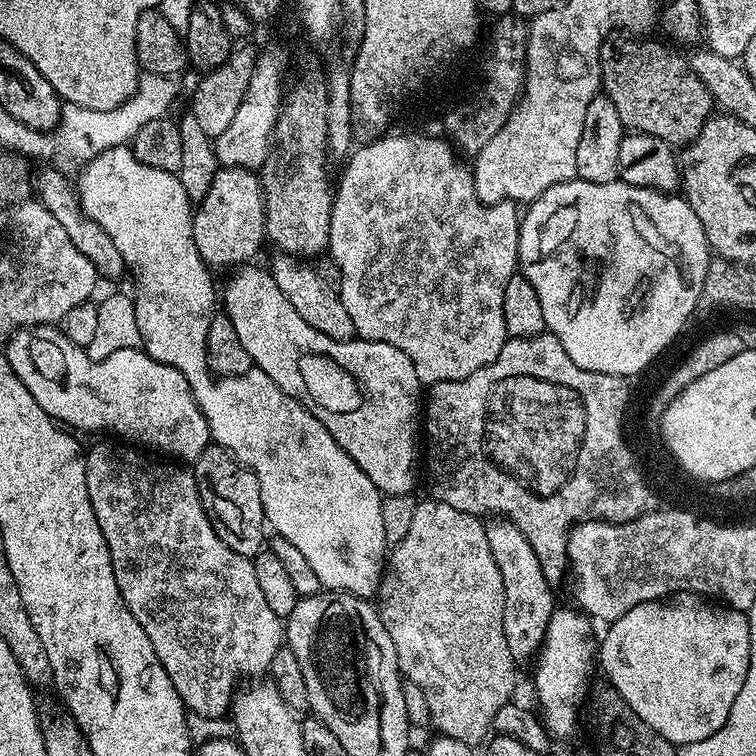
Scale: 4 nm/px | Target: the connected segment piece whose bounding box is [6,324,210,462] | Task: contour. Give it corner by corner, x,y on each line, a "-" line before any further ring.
39,324
36,328
20,328
7,337
6,344
6,355
18,382
22,382
22,386
26,386
30,394
34,394
34,402
38,402
38,406
42,406
46,414
50,414
53,420
69,429
77,433
111,434
121,441
131,442
144,450
155,450
180,462
195,462
198,454
210,446
208,423
200,415
200,407
190,386
183,382
168,384
170,369
162,362
150,358
140,348
114,350
114,354
106,358
91,360
85,349
74,346
70,338
61,334
59,327
47,324

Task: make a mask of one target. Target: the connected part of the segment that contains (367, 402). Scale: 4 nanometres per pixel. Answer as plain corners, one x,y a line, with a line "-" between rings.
241,266
229,275
232,277
229,278
228,285
222,288
222,312
223,315
230,318
234,331
238,333
238,338
242,341
242,346
246,346
246,354
250,354
253,365
265,372
273,380
274,386
278,386
286,394
290,394
290,398
294,398
302,407
310,410
310,414
314,414
314,418
318,418
318,422
322,422
322,426
326,426
326,430
330,430
334,442
338,442
338,446
342,446
342,450
346,450
346,454
350,454
350,458
354,458
354,462
358,462
358,466
366,474
366,478
370,478
370,482
374,482
374,486
381,494
384,496
409,495
413,491
411,488
416,484
416,463
419,460
421,463
422,460
422,385
414,370
414,362
410,362
410,358
406,358
406,354
402,354
402,350
398,350
386,342
374,342
359,338
335,340
314,330
314,326
310,326
310,322
306,322
306,318
302,318
302,314
298,314
298,310
294,310
294,306
290,306
290,298
286,298
286,294
282,294
282,290
278,290
278,282
274,282
271,271
267,267
252,267
256,266

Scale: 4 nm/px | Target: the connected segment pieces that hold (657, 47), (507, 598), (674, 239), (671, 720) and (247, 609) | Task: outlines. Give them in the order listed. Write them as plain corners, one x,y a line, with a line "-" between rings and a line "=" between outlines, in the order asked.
624,34
609,36
600,47
600,86
603,95
614,102
618,118
622,118
628,132
650,134
654,138
662,138
669,146
683,146
698,138
702,126
713,115
712,95
702,78
690,70
687,55
679,56
675,47
648,39
652,38
629,38
=
503,518
493,519
493,524
487,525
490,552
494,554
494,562
498,562
498,574
502,574
502,586
504,587
504,601
502,602
502,630
506,630
506,644
510,646
510,654
516,661
531,661
539,653
541,644
544,643
544,635
548,629
548,623
553,612
558,607
558,601
552,597
553,585
549,584
546,574
542,574
542,566
538,562
538,554
529,548
526,534
518,530
509,520
=
579,178
567,180
558,186
550,186
550,190
543,192
537,200
531,201
527,208
528,213
523,213
520,222
518,268
524,279
530,282
530,286
534,286
534,294
538,294
538,316
539,319
544,319
543,327
556,336
558,342
562,342
562,350
570,354
572,361
582,366
582,370
617,374
625,378
631,376
629,372
636,376
639,372
646,371
675,342
676,335
687,326
692,311
697,311
700,303
700,292
704,288
704,278
710,263
710,249
706,234
702,230
702,222
698,222
698,214
694,214
683,195
630,186
619,178
611,180
609,184
594,184
=
677,592
667,598
650,600
634,606
634,610
622,614
622,618
607,625
606,631
608,633
605,634
604,640
602,636
598,644
599,667
604,667
604,672
608,675
605,676
607,683
613,684
618,690
618,694
622,694
622,698
626,698
630,710
634,710
634,714
638,714
638,718
642,718
642,722
646,722
646,726
650,726
655,732
662,734
662,738
666,738
671,744
677,746
690,742
702,742
702,738
710,738
718,730
722,730
726,718
730,718
730,708
734,706
734,698
738,698
738,694
746,682
746,674
750,666
750,626
745,613
739,612
737,608
721,606
711,599
696,596
692,592
=
108,438
101,440
104,441
94,445
92,449
89,447
84,454
86,490
90,494
90,506
94,506
94,518
98,518
98,530
102,530
102,538
106,538
106,546
110,550
110,562
114,566
114,578
118,582
118,590
122,594
124,604
130,610
130,614
134,614
138,626
146,630
146,638
150,638
150,646
154,646
154,654
158,654
158,662
162,662
166,674
170,674
170,682
174,682
174,690
178,690
185,709
200,715
223,717
232,707
232,701
238,691
236,683
239,682
240,676
260,678
263,677
260,676
263,672
265,675
271,669
274,654
278,654
278,650
286,640
286,628
282,623
282,617
274,614
274,610
270,610
270,605
266,602
261,587
258,586
258,577
254,575
252,560
230,550
230,546
226,546
226,542
218,538
212,520
208,517
208,511
200,500
196,479
187,467
169,462
164,458
157,458
147,451
137,450
124,442
113,442

